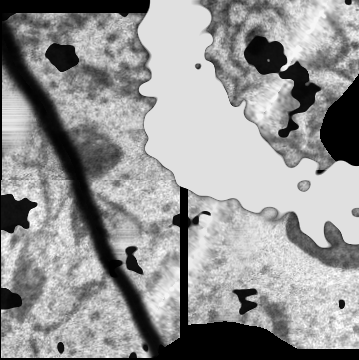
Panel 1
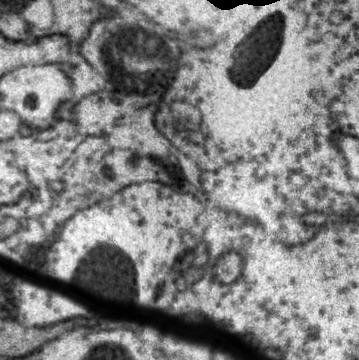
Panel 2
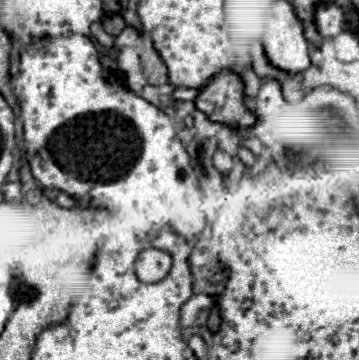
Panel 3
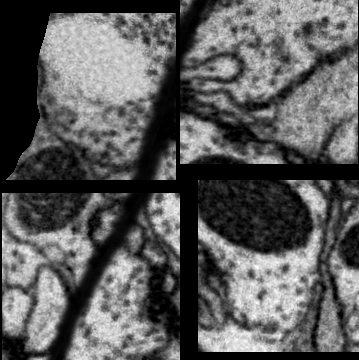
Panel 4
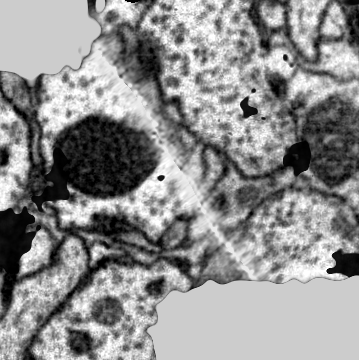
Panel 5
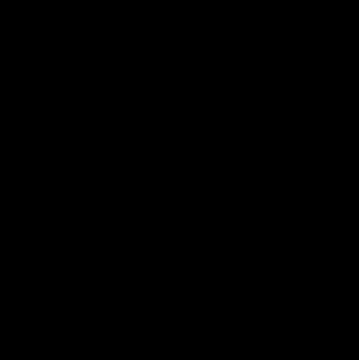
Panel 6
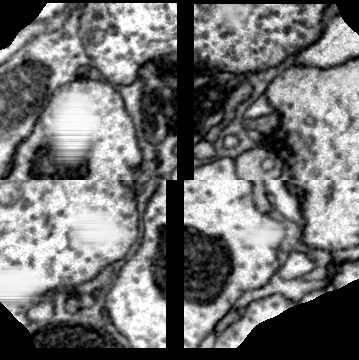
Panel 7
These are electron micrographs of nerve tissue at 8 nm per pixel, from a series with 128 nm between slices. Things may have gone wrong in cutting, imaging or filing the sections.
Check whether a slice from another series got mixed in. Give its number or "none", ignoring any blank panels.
none

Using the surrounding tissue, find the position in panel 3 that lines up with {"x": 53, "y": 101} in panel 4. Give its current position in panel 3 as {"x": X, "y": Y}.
{"x": 354, "y": 221}

